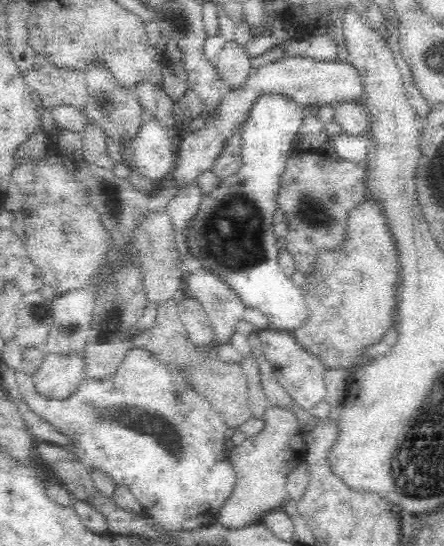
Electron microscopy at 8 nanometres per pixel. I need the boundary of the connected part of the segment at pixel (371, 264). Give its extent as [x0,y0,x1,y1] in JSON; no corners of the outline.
[289,201,399,375]

